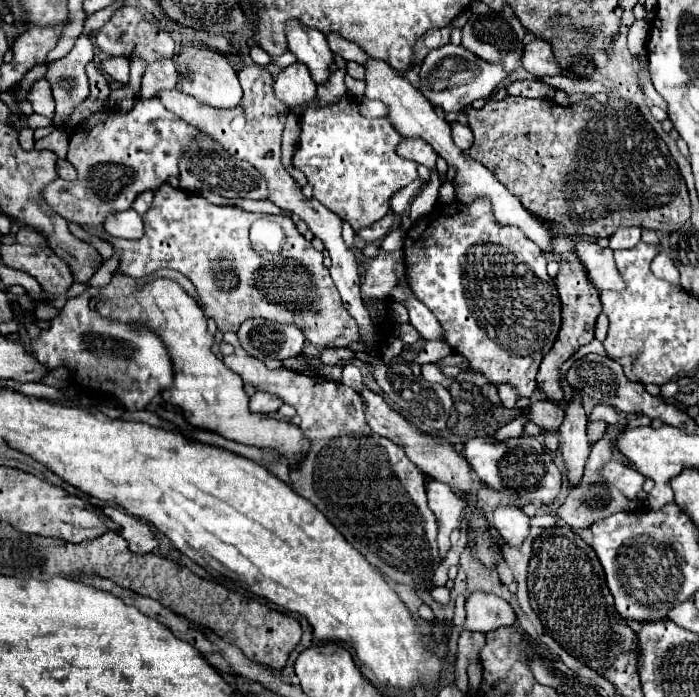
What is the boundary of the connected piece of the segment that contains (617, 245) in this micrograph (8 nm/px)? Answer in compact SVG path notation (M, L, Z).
M627 227L619 229L609 237L609 247L615 249L631 249L641 241L641 229L639 227Z

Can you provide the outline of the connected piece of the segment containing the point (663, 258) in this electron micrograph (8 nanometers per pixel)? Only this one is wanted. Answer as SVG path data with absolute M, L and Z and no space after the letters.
M667 237L661 241L661 247L663 247L663 251L653 259L651 271L653 271L659 279L665 279L665 281L675 283L677 287L681 287L681 283L679 283L679 271L677 271L677 267L673 265L673 261L669 259L669 253L665 251L665 249L667 249Z

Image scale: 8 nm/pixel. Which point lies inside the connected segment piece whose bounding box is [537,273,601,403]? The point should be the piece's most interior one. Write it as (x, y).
(580, 304)

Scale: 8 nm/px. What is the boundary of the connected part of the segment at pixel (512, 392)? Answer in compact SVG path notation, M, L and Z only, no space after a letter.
M503 384L503 385L498 385L496 388L502 404L507 409L514 408L518 400L517 391L515 387L511 387L510 385Z

